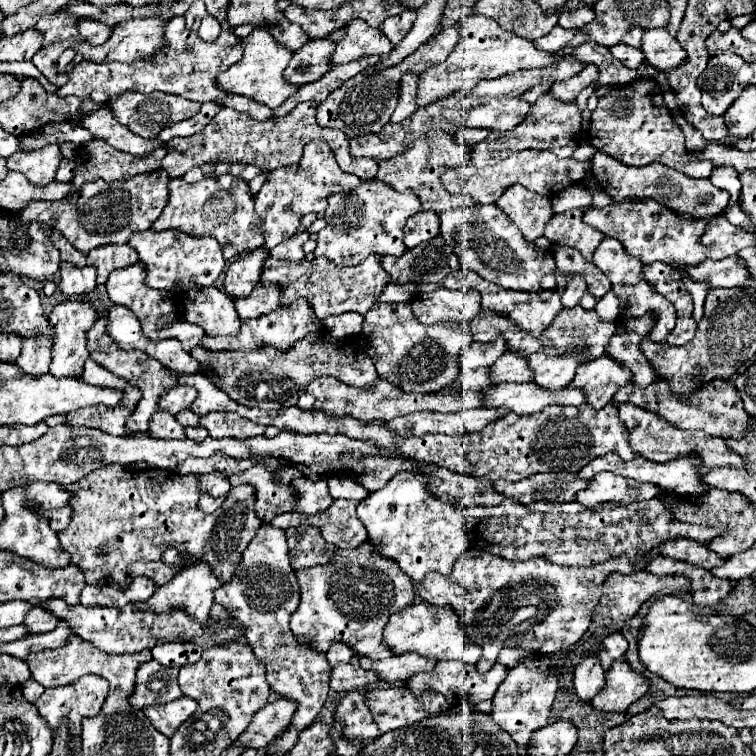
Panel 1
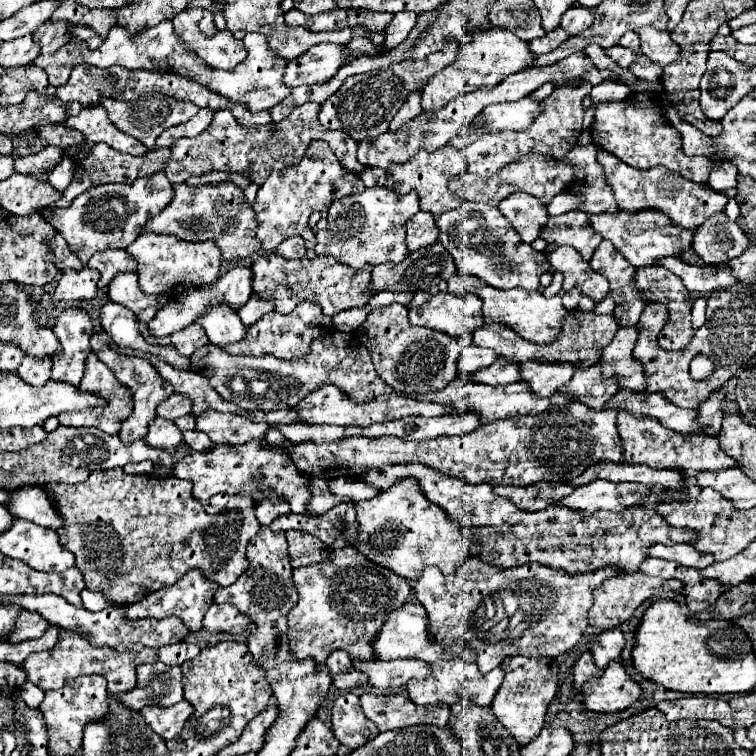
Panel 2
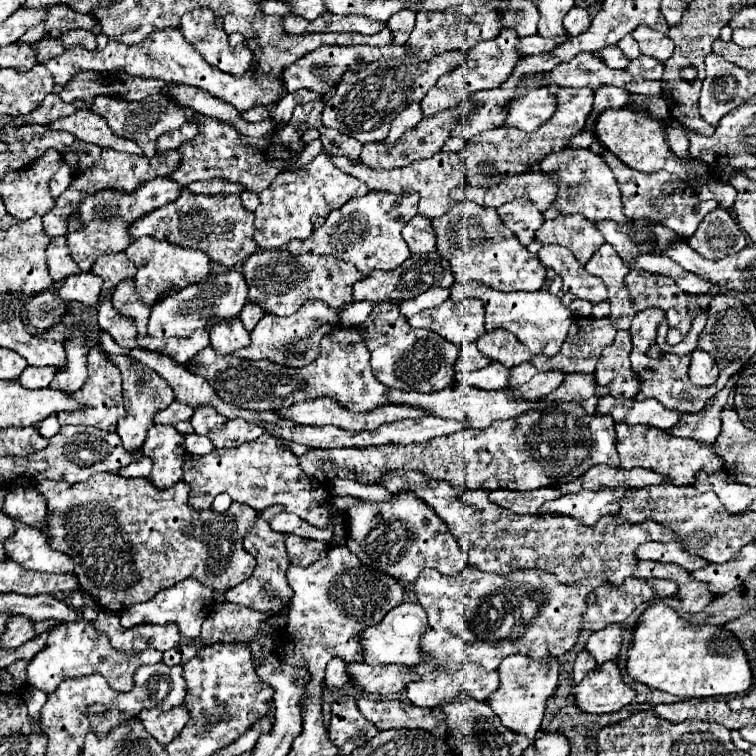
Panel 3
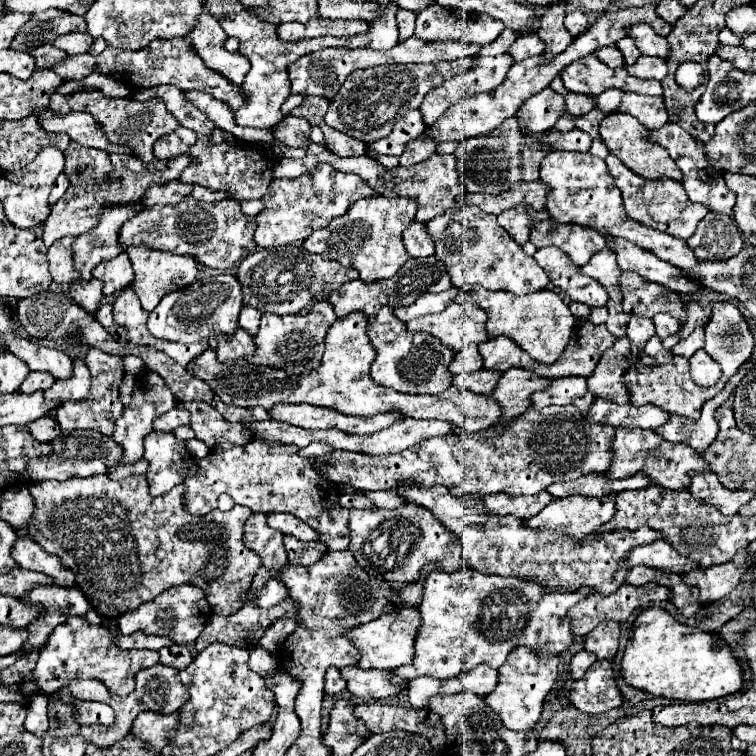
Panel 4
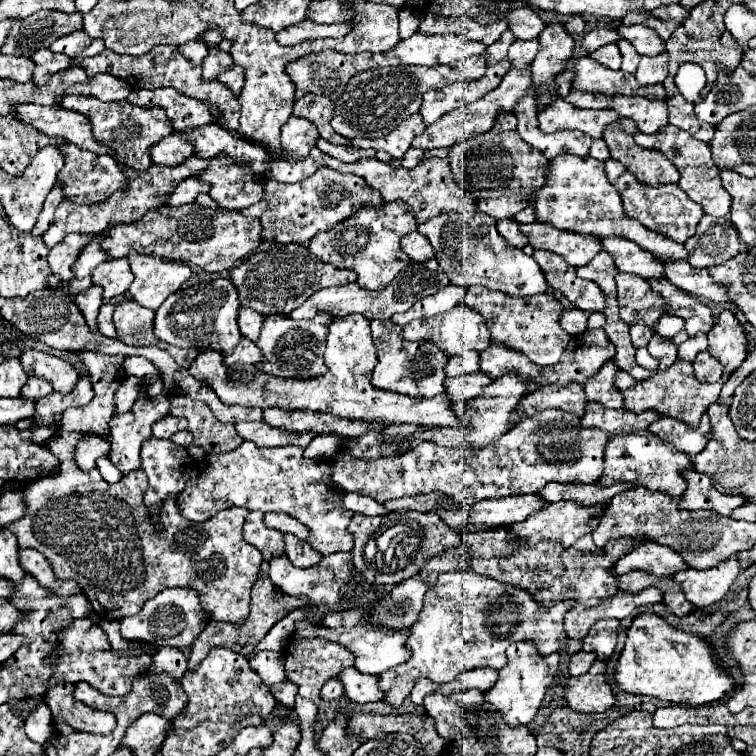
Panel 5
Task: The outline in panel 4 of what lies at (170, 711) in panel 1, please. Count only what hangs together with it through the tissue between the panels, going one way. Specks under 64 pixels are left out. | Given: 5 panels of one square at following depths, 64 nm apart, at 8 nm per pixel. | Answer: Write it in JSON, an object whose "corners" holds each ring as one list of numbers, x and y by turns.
{"corners":[[142,712,130,730,132,736,146,742,152,750,152,754,160,754,160,750,168,744,170,734,176,724,176,716,160,716,158,712]]}

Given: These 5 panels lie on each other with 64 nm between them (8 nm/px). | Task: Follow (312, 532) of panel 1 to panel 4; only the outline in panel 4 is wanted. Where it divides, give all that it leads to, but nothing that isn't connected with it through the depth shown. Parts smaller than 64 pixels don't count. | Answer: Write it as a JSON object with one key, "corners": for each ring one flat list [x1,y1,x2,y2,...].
{"corners":[[284,536,284,546,288,552,290,564,300,564,300,566,312,566,324,556,324,544,320,542,302,542,296,540,294,536]]}

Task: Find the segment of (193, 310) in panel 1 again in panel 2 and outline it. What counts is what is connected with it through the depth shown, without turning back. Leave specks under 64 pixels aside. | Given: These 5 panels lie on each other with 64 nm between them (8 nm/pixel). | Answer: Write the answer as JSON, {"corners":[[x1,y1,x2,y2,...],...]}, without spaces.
{"corners":[[210,308,206,316,198,320,206,330,210,344,224,348,230,342,240,342,246,336,246,328,240,322,236,312,228,312,228,308]]}

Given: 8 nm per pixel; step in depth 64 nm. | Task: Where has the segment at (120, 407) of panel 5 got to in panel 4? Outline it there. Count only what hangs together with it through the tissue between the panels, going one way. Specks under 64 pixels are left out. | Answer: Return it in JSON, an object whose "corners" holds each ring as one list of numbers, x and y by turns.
{"corners":[[126,374,124,376,124,380,122,380,122,384,120,384,120,402,122,402,122,406,126,408,128,404,130,404,130,396,132,396,132,390,134,390,134,382,136,382,136,378,132,376,132,374]]}

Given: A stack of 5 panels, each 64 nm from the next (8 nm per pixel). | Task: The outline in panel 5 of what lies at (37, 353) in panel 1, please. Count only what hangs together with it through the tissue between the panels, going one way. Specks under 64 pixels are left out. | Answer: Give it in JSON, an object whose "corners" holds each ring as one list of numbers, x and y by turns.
{"corners":[[28,378,26,386,22,388,22,398,28,398,28,400,40,400,50,394,52,394,52,384,40,378]]}

